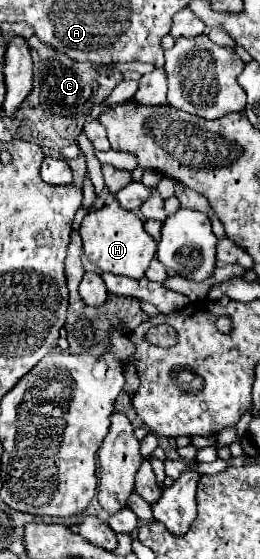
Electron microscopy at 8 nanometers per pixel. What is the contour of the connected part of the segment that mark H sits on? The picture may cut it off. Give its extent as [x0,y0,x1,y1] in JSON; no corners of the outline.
[79,200,157,278]

